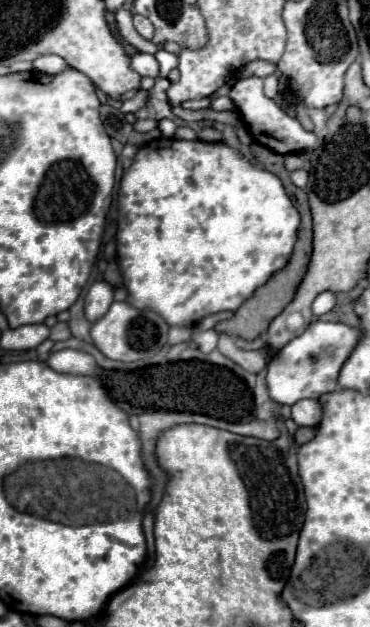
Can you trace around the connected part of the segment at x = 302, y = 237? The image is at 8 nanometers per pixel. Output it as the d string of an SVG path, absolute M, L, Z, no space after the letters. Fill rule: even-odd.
M253 147L253 151L267 151L267 153L259 153L259 163L261 163L267 171L275 173L275 175L281 179L281 183L285 185L287 195L291 197L291 201L295 201L295 207L297 207L297 211L299 211L299 215L301 215L301 225L299 225L299 231L297 231L297 243L295 243L295 247L293 247L293 253L291 253L287 265L285 265L281 271L273 273L273 277L271 277L265 285L261 285L261 287L233 313L231 319L219 321L219 323L215 325L215 331L217 331L217 333L235 335L235 337L241 337L241 339L247 339L247 341L251 341L251 339L259 337L261 333L265 333L267 327L269 327L269 323L271 323L271 319L273 319L275 315L279 315L279 313L285 309L285 305L293 299L293 293L295 293L297 285L301 283L301 279L303 279L303 275L305 275L305 269L307 269L307 263L309 263L309 255L311 255L311 215L309 215L309 205L307 205L307 195L305 195L305 191L303 191L303 189L297 189L295 185L291 185L289 171L285 171L285 167L283 167L283 157L281 157L281 155L271 153L271 151L265 149L265 147Z

